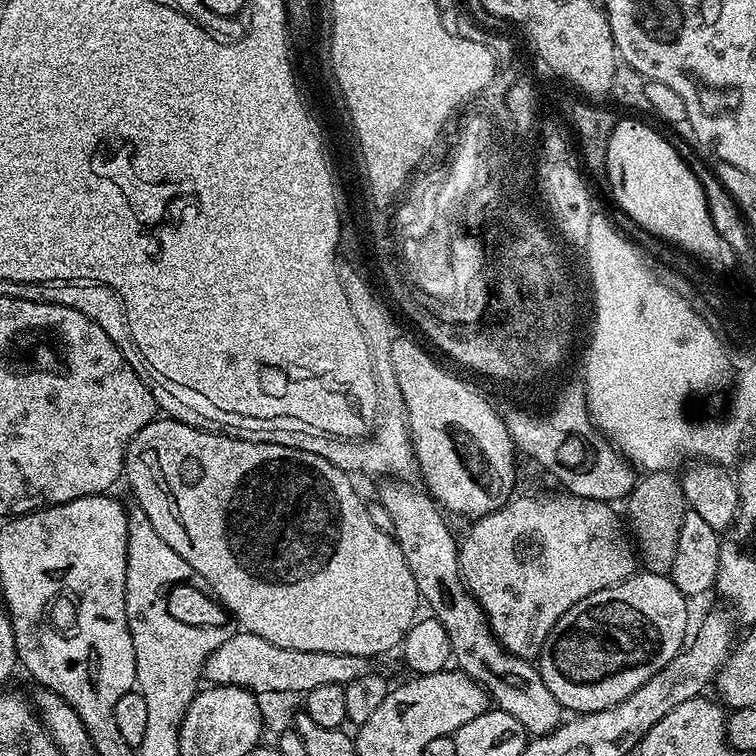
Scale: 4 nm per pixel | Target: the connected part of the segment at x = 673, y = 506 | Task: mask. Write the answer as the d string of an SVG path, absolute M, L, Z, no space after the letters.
M668 470L645 473L626 498L626 524L641 567L650 573L667 575L673 566L682 518L688 511L679 477Z

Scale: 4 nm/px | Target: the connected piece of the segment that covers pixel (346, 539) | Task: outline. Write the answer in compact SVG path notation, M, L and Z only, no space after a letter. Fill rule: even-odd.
M157 418L151 420L142 430L138 430L138 434L130 442L128 453L124 455L124 476L126 481L128 480L129 486L132 487L133 494L136 495L135 503L146 514L146 518L150 518L150 526L154 526L154 530L162 538L162 542L166 542L166 546L170 546L170 550L174 550L174 554L182 554L182 558L186 558L186 562L190 562L192 569L208 584L211 595L228 609L231 619L243 631L258 634L258 638L266 638L266 642L274 642L274 646L282 646L286 650L318 650L326 654L354 654L355 656L375 658L375 656L382 655L383 652L390 651L391 648L399 649L404 643L404 635L410 631L412 625L418 619L416 607L421 607L422 604L420 591L414 582L414 574L410 574L410 566L406 566L406 558L402 558L402 550L396 544L395 536L390 532L378 530L378 526L374 526L374 522L370 522L367 503L363 499L360 501L360 496L356 493L355 486L352 485L353 477L343 468L334 466L326 458L322 458L318 454L310 454L310 450L298 450L290 446L271 444L265 440L253 440L251 438L239 440L236 436L223 436L220 432L207 432L204 428L191 428L190 425L191 423L182 420Z

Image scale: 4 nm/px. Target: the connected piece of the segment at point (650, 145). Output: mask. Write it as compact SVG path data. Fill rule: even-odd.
M617 119L606 146L606 184L612 187L615 207L650 235L706 262L710 256L716 256L718 231L711 222L713 209L708 206L708 196L699 178L662 133L643 124L643 119L632 119L636 120Z

